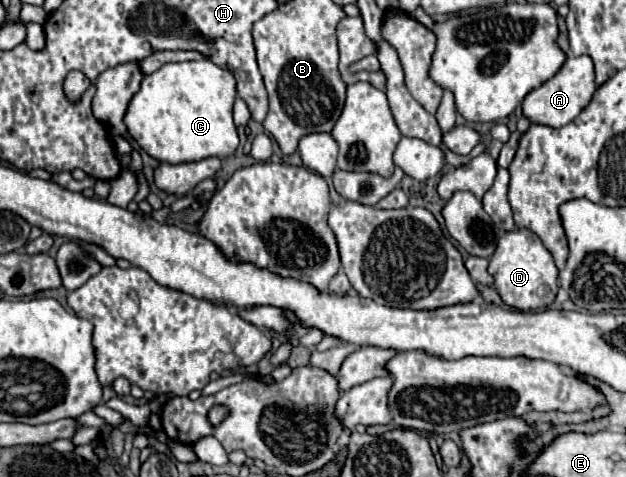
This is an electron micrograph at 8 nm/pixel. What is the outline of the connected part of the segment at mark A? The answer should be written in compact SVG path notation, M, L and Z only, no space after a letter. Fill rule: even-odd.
M567 56L565 64L551 80L547 80L545 84L541 84L539 88L527 94L527 98L523 100L523 116L531 124L545 124L549 128L561 128L581 114L581 108L589 104L595 90L597 90L595 72L593 72L593 62L589 60L589 56L579 56L579 58Z

